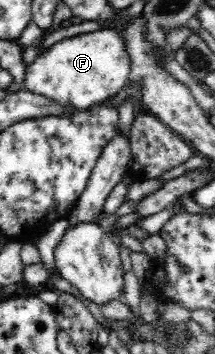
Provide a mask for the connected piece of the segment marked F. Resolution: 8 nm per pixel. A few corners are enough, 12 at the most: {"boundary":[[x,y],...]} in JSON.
{"boundary":[[113,27],[66,37],[26,68],[23,88],[85,109],[131,74]]}

